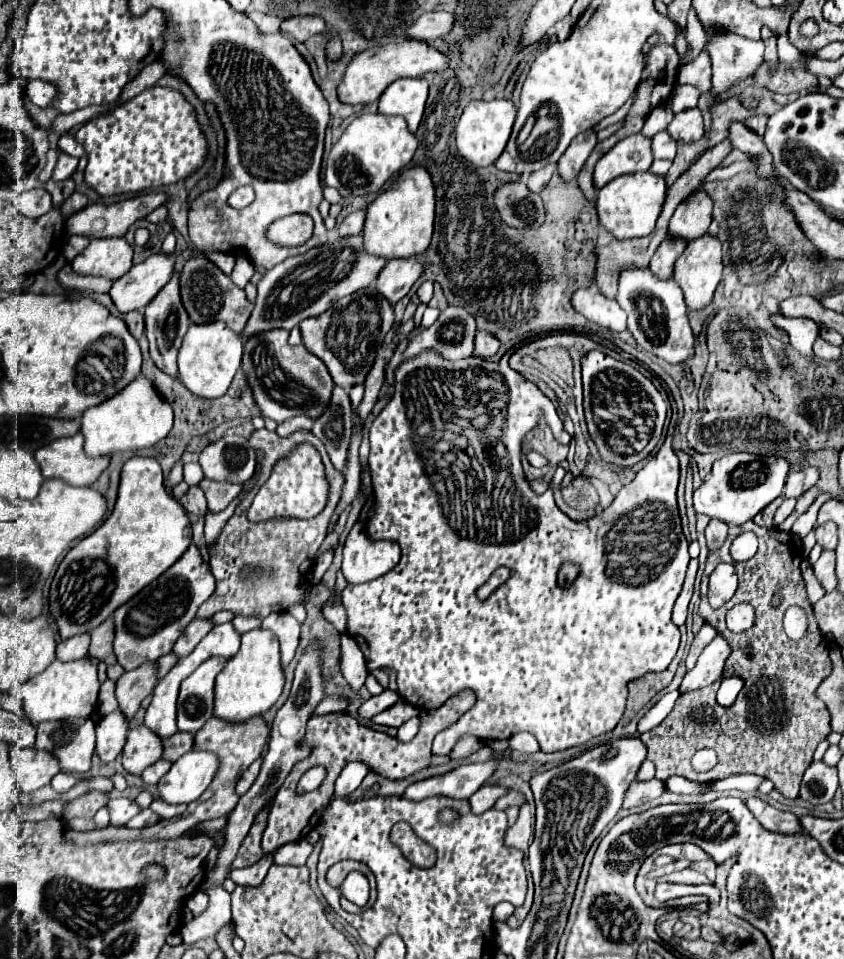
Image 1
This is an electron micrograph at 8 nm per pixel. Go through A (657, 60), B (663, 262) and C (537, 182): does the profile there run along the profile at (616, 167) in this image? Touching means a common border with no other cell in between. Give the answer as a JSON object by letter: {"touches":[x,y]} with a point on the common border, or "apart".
{"A":{"touches":[605,154]},"B":"apart","C":"apart"}

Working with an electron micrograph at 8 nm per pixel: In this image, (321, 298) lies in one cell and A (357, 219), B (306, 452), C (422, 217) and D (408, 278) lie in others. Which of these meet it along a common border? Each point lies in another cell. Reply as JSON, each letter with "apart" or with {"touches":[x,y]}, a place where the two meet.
{"A":{"touches":[351,234]},"B":"apart","C":{"touches":[369,252]},"D":{"touches":[379,272]}}

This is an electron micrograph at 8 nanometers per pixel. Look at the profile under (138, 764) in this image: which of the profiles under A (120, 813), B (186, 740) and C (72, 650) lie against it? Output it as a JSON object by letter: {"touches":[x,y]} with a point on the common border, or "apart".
{"A":"apart","B":{"touches":[163,748]},"C":"apart"}

